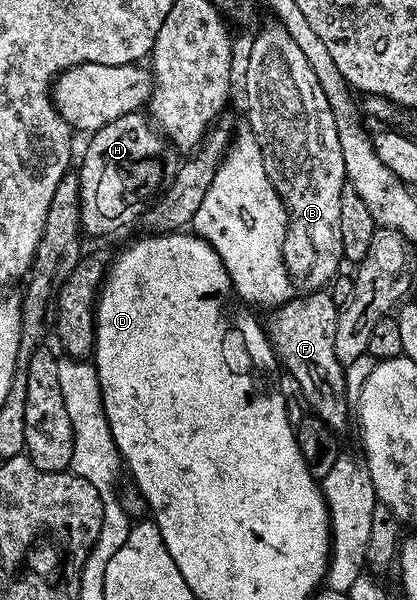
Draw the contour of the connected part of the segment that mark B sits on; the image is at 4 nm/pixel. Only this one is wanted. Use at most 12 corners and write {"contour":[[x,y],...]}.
{"contour":[[268,20],[246,122],[288,209],[301,291],[341,273],[336,117],[302,48]]}

